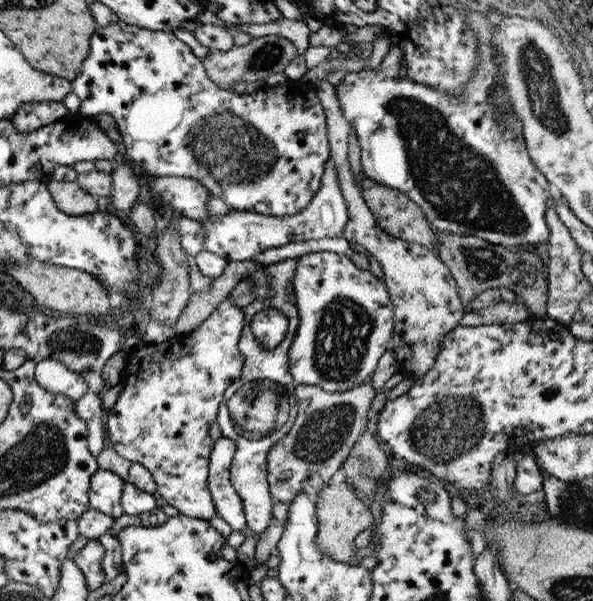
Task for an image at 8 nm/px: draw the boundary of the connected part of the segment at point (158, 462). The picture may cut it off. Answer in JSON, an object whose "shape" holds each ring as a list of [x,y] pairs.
{"shape":[[[226,298],[192,333],[175,336],[161,344],[139,342],[124,358],[118,398],[114,406],[105,411],[106,445],[130,463],[138,462],[148,469],[163,503],[190,518],[206,521],[215,515],[207,487],[208,459],[213,443],[208,426],[215,421],[224,389],[240,377],[244,360],[237,352],[237,343],[243,322],[241,308],[233,306]]]}

